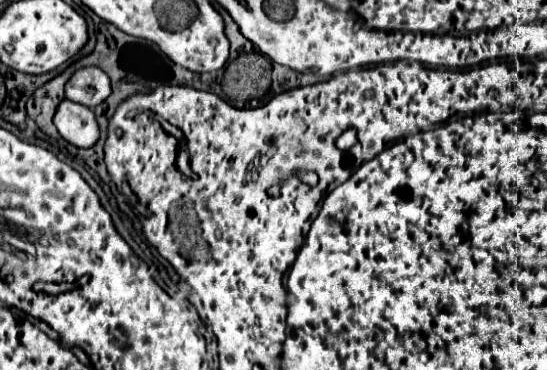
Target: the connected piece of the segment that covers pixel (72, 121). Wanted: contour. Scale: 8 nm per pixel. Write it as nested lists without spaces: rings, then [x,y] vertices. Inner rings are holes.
[[[68,99],[58,105],[54,123],[60,135],[76,147],[92,147],[100,139],[100,127],[96,123],[94,111]]]

